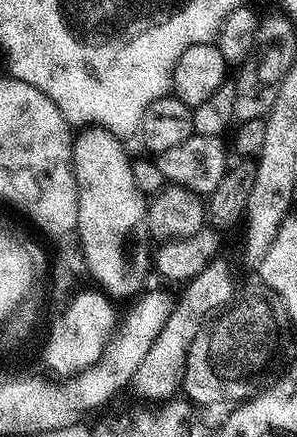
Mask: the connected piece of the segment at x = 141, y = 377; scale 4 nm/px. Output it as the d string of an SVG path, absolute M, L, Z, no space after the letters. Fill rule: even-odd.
M222 256L214 257L196 274L192 280L184 283L181 295L176 296L170 318L163 325L159 336L151 344L146 359L135 372L132 385L137 386L139 393L147 400L169 400L178 393L184 376L185 357L202 325L218 312L224 311L237 297L237 282L233 279L233 266ZM175 393L176 394L173 394Z

